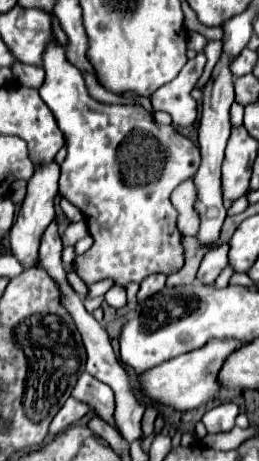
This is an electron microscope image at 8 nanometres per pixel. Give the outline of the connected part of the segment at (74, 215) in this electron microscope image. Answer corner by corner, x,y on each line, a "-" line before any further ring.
62,199
62,201
60,201
60,207
62,207
62,211
66,213
66,217
68,217
70,221
82,221
82,219
84,219
82,211
80,211
76,205
72,205
68,199

